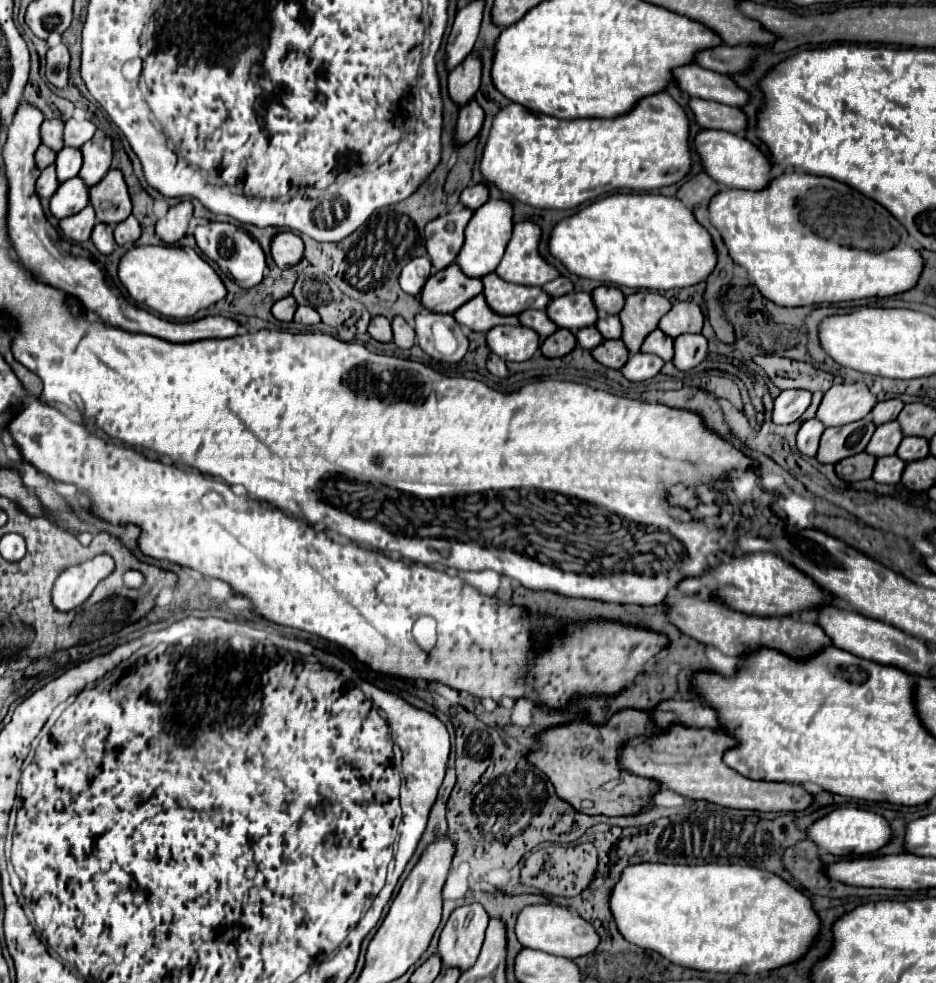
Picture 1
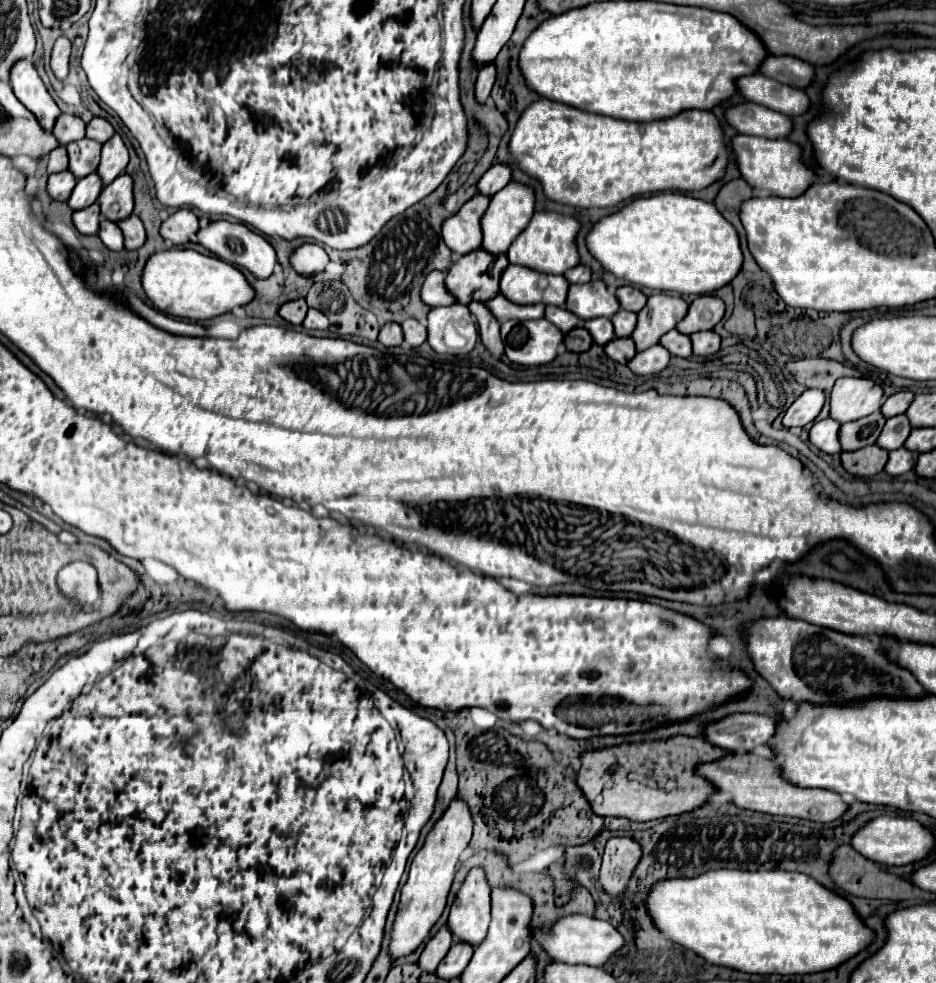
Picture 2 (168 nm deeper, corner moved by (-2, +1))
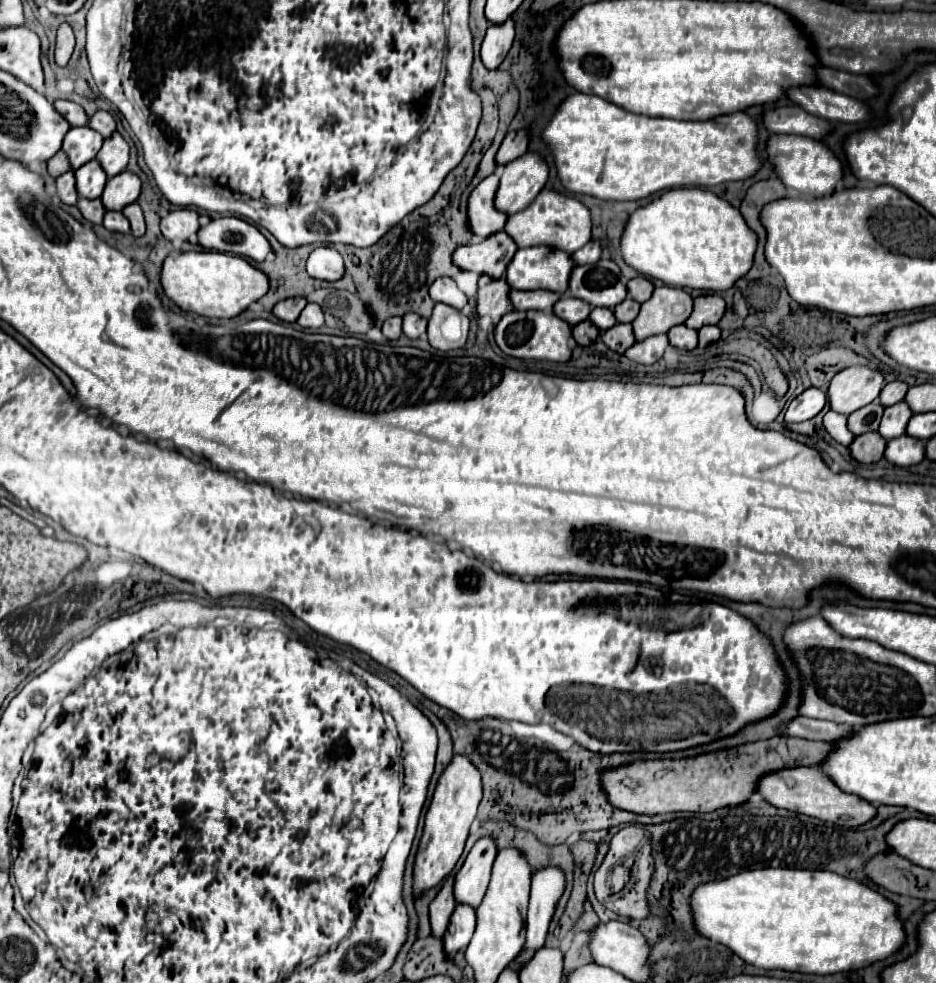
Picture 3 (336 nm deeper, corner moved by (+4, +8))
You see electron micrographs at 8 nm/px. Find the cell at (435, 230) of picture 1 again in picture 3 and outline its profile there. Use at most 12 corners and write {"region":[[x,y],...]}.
{"region":[[488,175],[468,197],[468,229],[476,237],[500,231],[506,215],[494,209],[500,177]]}

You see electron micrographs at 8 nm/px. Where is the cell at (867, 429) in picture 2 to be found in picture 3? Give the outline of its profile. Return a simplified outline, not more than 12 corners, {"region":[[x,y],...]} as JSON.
{"region":[[880,401],[854,411],[848,427],[854,435],[878,429],[884,407]]}

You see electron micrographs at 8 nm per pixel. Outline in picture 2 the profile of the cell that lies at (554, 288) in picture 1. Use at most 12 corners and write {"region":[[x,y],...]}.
{"region":[[584,264],[564,274],[568,282],[588,282],[592,272]]}

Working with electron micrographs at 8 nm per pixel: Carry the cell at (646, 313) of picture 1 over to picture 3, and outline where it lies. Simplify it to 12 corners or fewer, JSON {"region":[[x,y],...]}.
{"region":[[656,287],[640,307],[636,341],[666,333],[692,313],[692,297]]}

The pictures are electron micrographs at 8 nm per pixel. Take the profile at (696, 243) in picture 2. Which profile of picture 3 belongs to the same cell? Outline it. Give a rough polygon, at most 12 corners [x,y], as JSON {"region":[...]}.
{"region":[[706,189],[630,213],[626,265],[674,287],[724,291],[756,235]]}

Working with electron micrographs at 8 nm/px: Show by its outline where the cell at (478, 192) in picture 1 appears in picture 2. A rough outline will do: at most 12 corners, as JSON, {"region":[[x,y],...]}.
{"region":[[494,164],[478,182],[478,192],[494,196],[512,178],[510,164]]}

